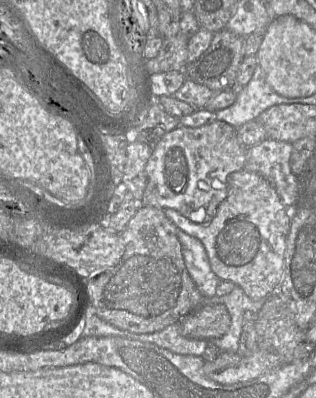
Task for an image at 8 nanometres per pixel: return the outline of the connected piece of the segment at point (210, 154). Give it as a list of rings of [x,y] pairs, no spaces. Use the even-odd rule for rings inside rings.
[[[216,120],[200,127],[178,126],[160,137],[152,148],[151,156],[145,166],[147,185],[140,204],[160,209],[175,209],[195,223],[210,222],[219,204],[228,195],[228,176],[244,169],[247,149],[248,147],[238,138],[236,128],[224,121]],[[181,174],[187,175],[187,182],[182,191],[177,188],[179,187],[177,184],[181,181]]]

